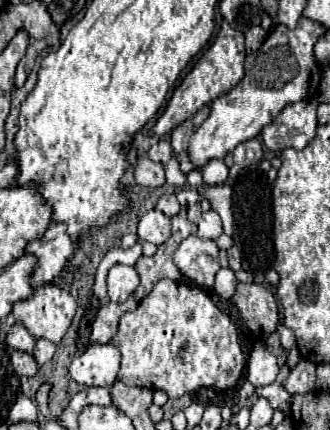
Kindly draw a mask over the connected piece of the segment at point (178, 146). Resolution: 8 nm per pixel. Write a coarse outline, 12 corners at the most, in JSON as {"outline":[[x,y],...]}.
{"outline":[[202,107],[172,131],[172,149],[181,171],[194,171],[188,157],[188,143],[200,123],[210,115]]}

